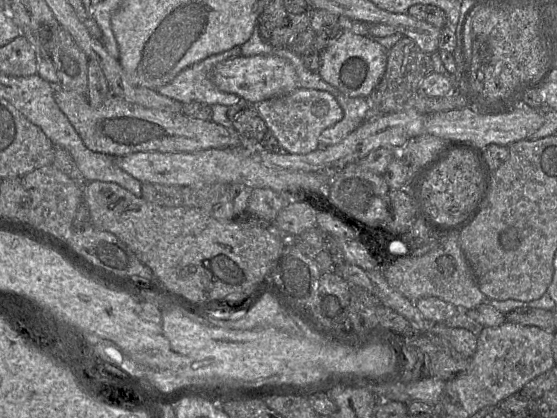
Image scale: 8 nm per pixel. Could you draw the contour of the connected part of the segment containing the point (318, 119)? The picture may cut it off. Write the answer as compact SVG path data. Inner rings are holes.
M297 88L289 94L263 100L256 104L256 108L282 150L293 154L306 154L318 149L323 130L340 121L344 115L332 94L310 88Z

